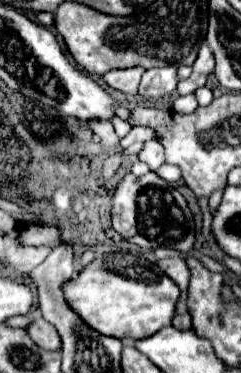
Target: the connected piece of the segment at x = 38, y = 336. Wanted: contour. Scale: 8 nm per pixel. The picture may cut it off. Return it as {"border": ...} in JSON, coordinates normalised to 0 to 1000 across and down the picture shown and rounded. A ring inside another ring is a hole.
{"border":[[[145,853],[104,885],[112,885],[112,895],[129,901],[129,912],[137,912],[162,933],[178,933],[178,938],[245,938],[245,933],[253,933],[245,895],[237,895],[228,874],[203,869],[195,858]]]}

